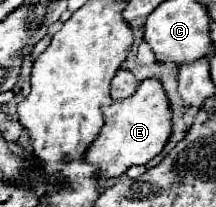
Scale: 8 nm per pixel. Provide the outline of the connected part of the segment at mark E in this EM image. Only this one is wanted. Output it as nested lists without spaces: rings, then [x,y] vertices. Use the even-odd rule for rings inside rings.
[[[145,79],[131,97],[115,101],[105,109],[105,123],[97,139],[85,151],[85,161],[97,165],[97,179],[121,177],[131,165],[145,165],[153,159],[171,135],[171,109],[169,99],[157,79]]]

